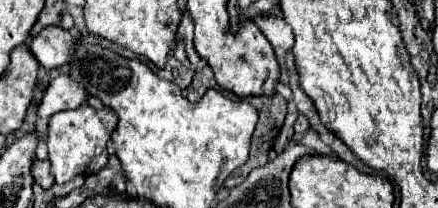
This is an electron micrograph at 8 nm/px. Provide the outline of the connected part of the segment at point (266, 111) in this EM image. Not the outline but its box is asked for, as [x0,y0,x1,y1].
[225,92,287,188]

